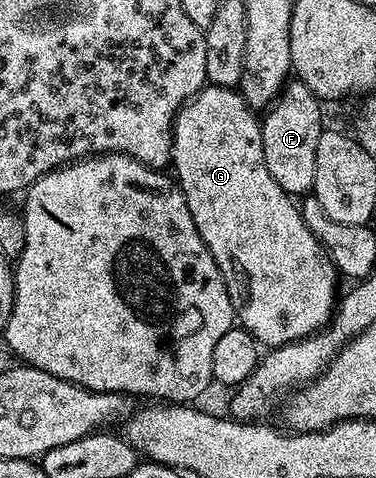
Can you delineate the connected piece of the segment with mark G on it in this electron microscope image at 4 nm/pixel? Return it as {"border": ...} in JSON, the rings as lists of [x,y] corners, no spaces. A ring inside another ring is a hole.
{"border":[[[209,84],[176,114],[170,165],[176,168],[174,180],[184,192],[194,227],[198,227],[198,235],[214,255],[214,263],[218,263],[235,320],[261,346],[275,347],[301,341],[328,324],[338,301],[338,274],[322,243],[306,227],[299,204],[274,183],[274,175],[266,168],[261,124],[261,118],[235,88]]]}

